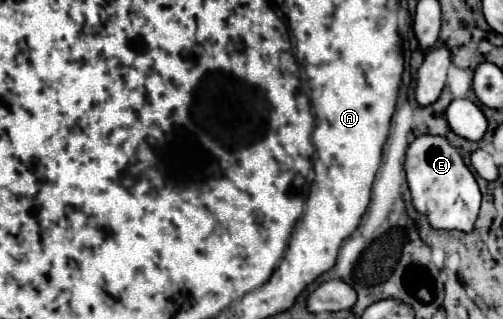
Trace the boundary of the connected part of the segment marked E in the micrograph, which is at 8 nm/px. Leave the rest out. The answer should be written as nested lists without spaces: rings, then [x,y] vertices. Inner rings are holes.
[[[421,135],[407,149],[405,171],[413,195],[413,205],[419,213],[427,215],[431,227],[461,229],[465,233],[473,231],[473,223],[481,205],[481,191],[475,175],[471,175],[471,171],[467,169],[459,147],[455,147],[447,137],[441,135]],[[457,193],[463,193],[465,197],[459,197]]]

